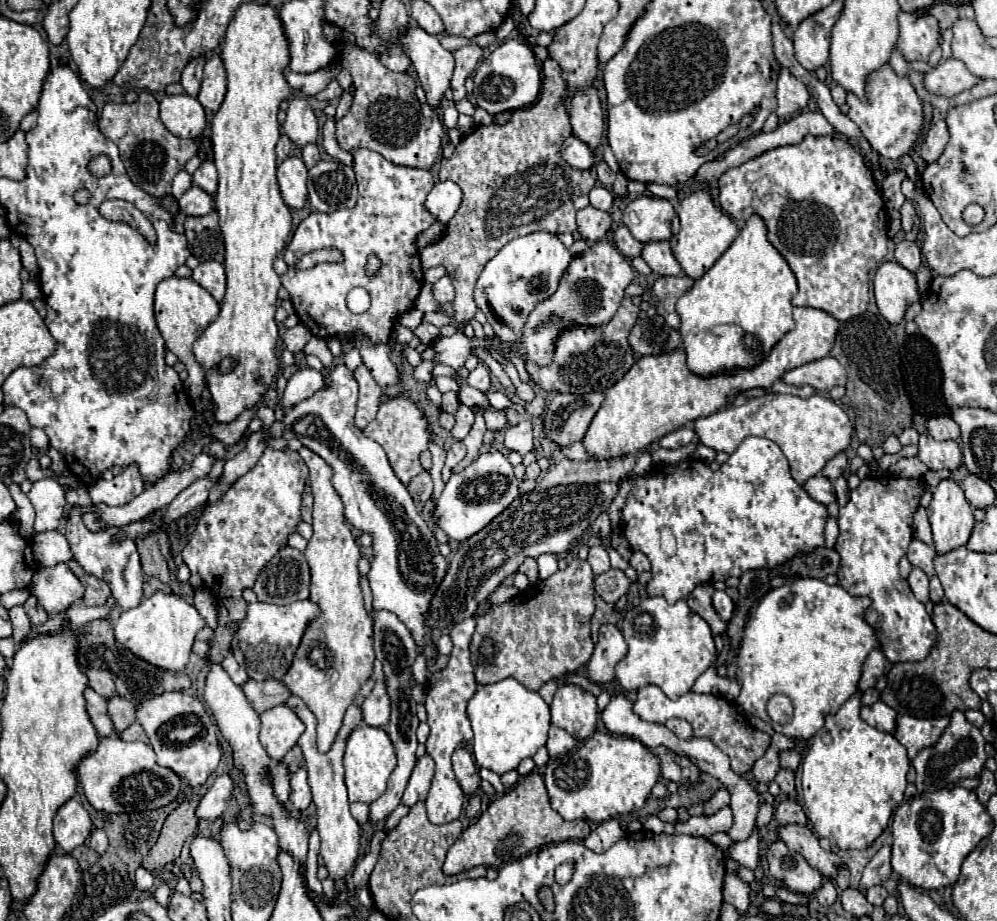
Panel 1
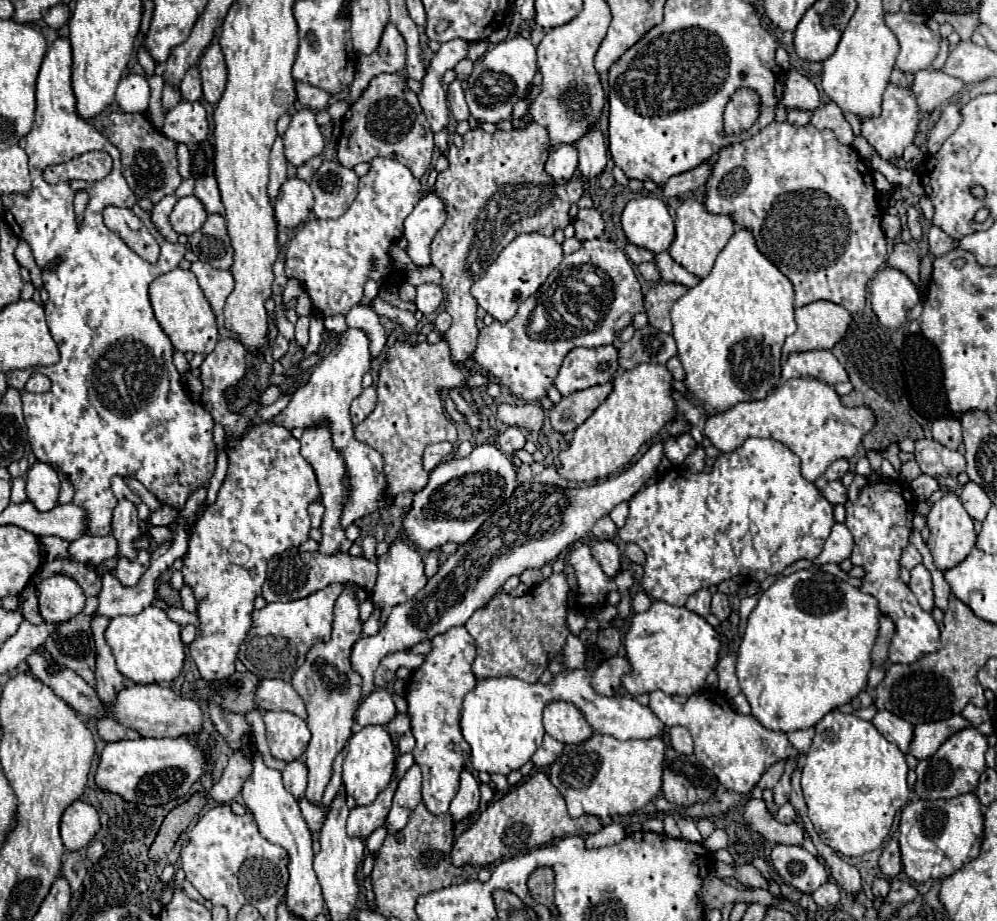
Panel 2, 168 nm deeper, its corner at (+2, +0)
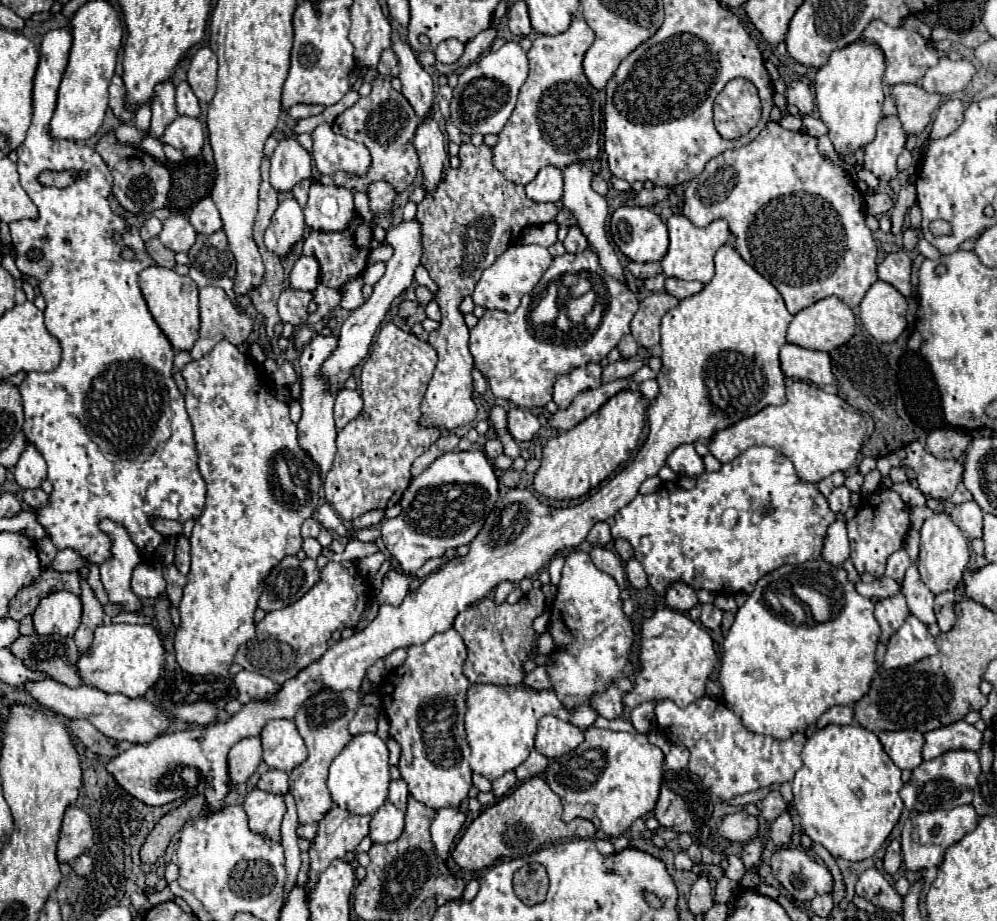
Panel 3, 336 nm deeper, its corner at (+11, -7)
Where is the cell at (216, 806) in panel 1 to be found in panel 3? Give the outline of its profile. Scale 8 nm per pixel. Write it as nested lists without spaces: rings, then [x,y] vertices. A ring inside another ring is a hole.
[[[242,738],[228,754],[230,784],[244,784],[262,762],[262,746],[258,738]]]

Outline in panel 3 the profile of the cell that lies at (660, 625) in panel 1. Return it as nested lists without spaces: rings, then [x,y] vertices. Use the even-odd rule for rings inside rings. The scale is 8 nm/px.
[[[660,608],[652,618],[646,618],[642,622],[640,634],[640,670],[636,672],[634,688],[622,698],[628,708],[634,708],[642,702],[658,702],[666,698],[670,698],[678,706],[688,706],[690,702],[704,696],[704,684],[716,664],[714,642],[706,630],[702,630],[682,612]]]

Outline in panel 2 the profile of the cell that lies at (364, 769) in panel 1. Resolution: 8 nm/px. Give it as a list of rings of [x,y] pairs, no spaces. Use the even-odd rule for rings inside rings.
[[[369,725],[357,731],[349,745],[347,745],[347,755],[343,761],[343,787],[347,795],[351,795],[357,805],[371,805],[377,795],[389,785],[395,769],[395,745],[391,741],[391,735],[387,733],[385,727],[381,725]]]

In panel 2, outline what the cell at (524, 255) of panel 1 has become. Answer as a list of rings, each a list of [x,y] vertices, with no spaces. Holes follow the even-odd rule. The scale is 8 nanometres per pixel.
[[[541,233],[519,235],[517,239],[513,239],[499,253],[497,261],[471,287],[471,295],[497,321],[507,323],[515,315],[519,303],[523,303],[529,295],[533,295],[541,287],[541,283],[561,263],[561,259],[563,259],[563,249],[561,249],[561,245],[553,237],[547,237],[547,235],[541,235]]]

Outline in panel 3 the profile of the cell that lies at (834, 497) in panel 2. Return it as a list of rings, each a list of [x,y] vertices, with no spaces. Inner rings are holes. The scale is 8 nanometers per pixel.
[[[846,486],[834,488],[828,496],[828,504],[830,504],[830,510],[834,514],[844,514],[848,510],[848,504],[850,504],[850,490]]]

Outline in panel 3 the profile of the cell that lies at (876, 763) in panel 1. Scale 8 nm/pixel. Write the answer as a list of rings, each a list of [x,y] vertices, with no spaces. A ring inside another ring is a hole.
[[[860,724],[824,726],[806,740],[806,746],[802,750],[802,762],[804,766],[796,772],[792,780],[794,806],[800,816],[802,830],[812,838],[814,844],[824,846],[834,858],[858,862],[874,856],[874,852],[886,842],[888,834],[900,820],[900,812],[904,808],[898,794],[902,788],[900,770],[884,752],[878,736],[862,728]]]

